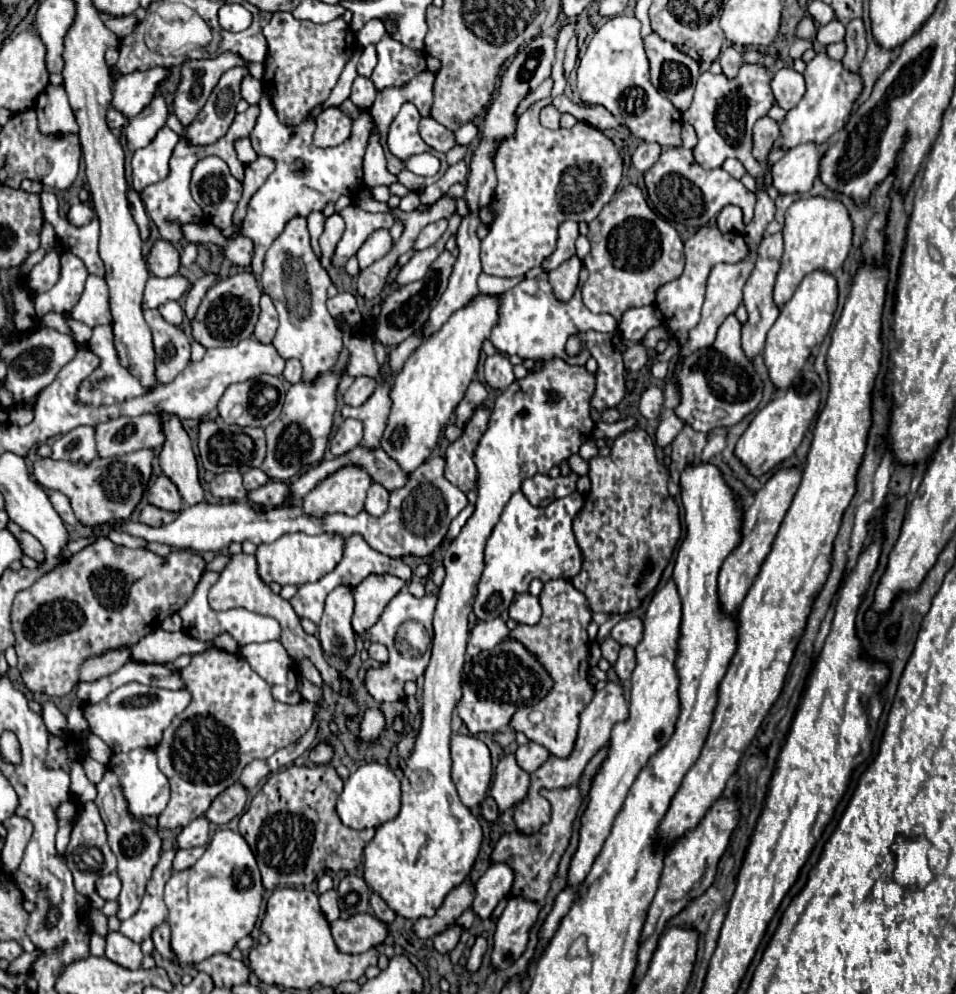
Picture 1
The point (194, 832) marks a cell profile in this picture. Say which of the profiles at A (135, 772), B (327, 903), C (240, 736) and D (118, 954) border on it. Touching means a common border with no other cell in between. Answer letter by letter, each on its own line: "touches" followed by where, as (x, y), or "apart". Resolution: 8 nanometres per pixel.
A: apart
B: apart
C: touches (190, 821)
D: apart

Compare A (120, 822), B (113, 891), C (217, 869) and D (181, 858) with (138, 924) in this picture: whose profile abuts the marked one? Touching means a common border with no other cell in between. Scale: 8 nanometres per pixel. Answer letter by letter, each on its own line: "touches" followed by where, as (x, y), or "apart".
A: touches (145, 890)
B: apart
C: touches (163, 896)
D: touches (173, 859)

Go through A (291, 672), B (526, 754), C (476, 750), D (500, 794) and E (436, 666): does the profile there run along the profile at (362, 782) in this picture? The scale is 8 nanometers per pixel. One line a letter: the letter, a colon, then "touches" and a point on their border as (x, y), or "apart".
A: apart
B: apart
C: apart
D: apart
E: touches (399, 807)

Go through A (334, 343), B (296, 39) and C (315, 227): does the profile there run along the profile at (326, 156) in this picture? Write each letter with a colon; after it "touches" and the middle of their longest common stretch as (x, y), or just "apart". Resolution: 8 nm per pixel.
A: touches (283, 229)
B: touches (278, 116)
C: touches (313, 211)

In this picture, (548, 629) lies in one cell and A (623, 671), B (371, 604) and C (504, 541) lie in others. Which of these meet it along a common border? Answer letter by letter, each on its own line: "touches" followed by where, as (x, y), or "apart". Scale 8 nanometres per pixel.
A: apart
B: apart
C: touches (557, 579)

